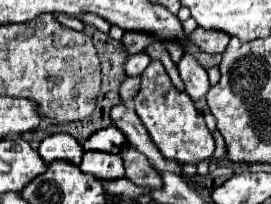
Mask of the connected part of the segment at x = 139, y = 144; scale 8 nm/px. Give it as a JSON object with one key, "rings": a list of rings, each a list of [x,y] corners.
{"rings":[[[118,104],[110,110],[110,118],[112,122],[120,128],[120,132],[130,138],[130,142],[134,142],[134,146],[138,150],[142,150],[142,154],[148,156],[148,160],[152,162],[152,166],[158,170],[158,172],[174,172],[174,174],[180,174],[182,166],[180,164],[174,164],[172,160],[166,160],[160,156],[158,148],[150,142],[150,136],[146,134],[146,128],[140,124],[140,118],[138,114],[134,114],[132,108],[128,108],[130,104]]]}

